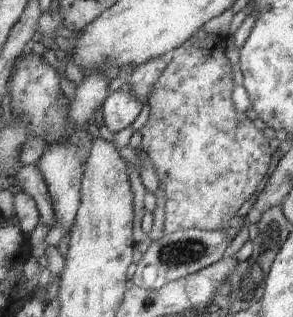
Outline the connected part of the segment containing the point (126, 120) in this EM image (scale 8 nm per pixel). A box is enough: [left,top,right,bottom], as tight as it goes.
[101,88,143,136]

